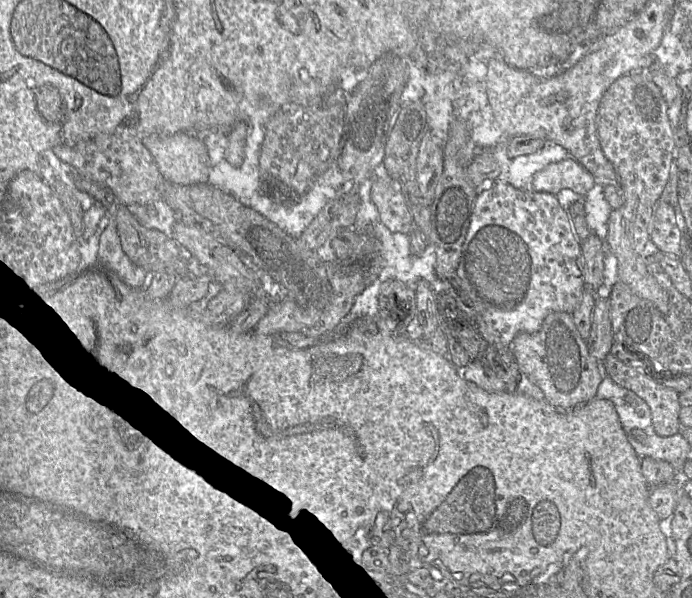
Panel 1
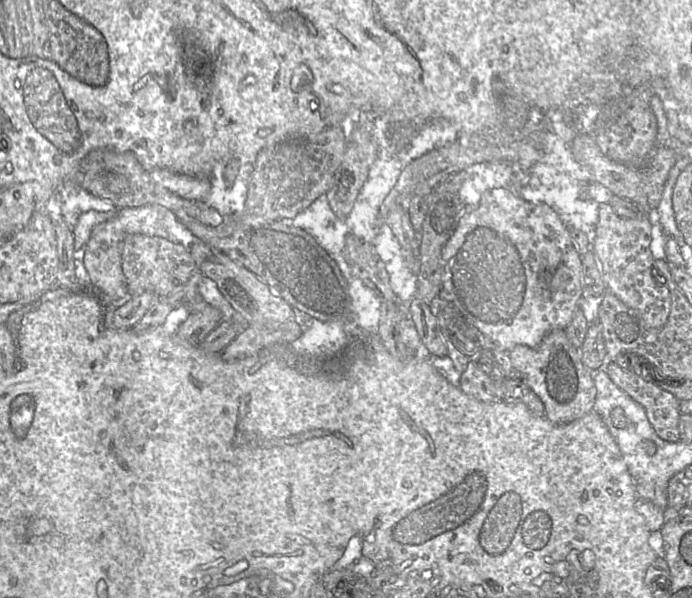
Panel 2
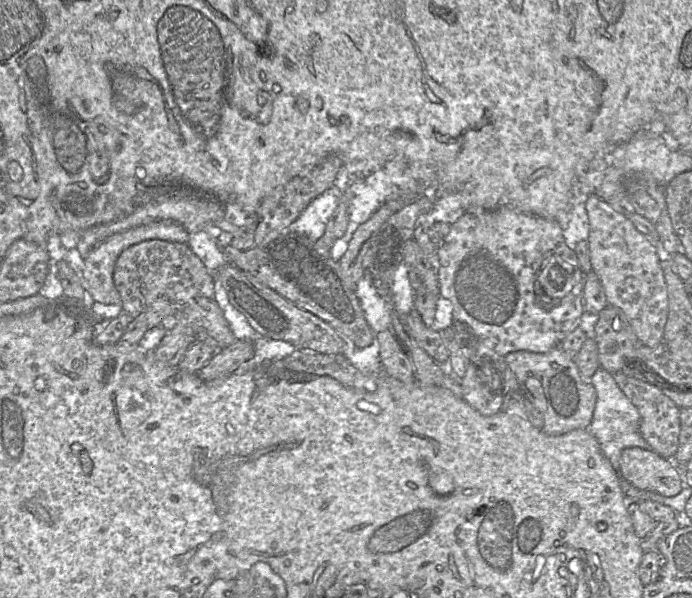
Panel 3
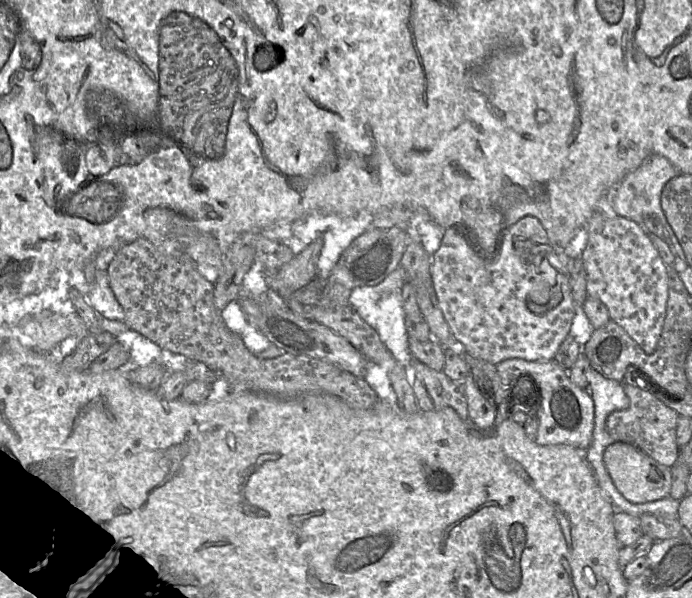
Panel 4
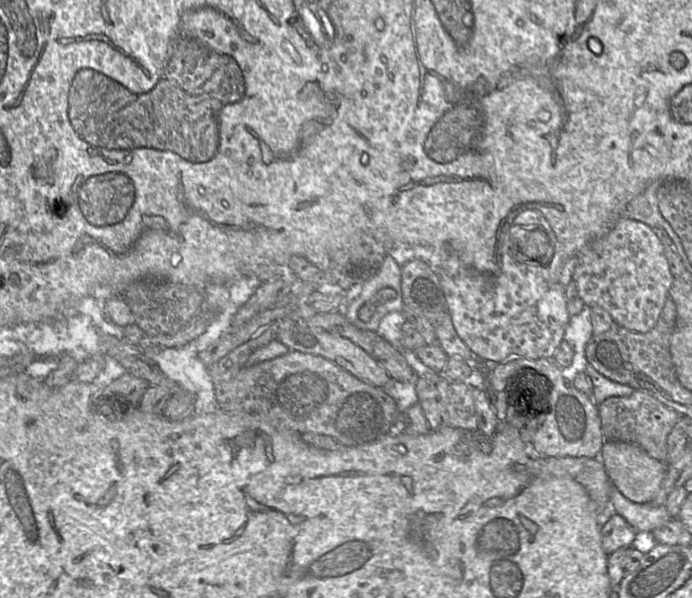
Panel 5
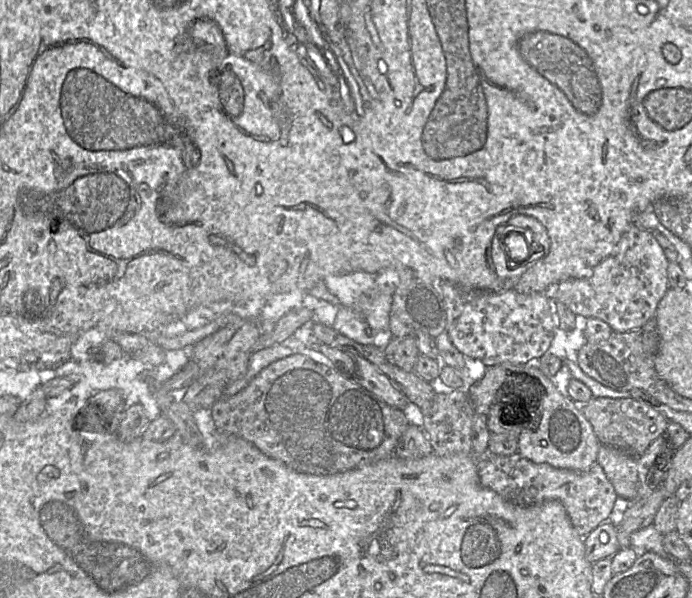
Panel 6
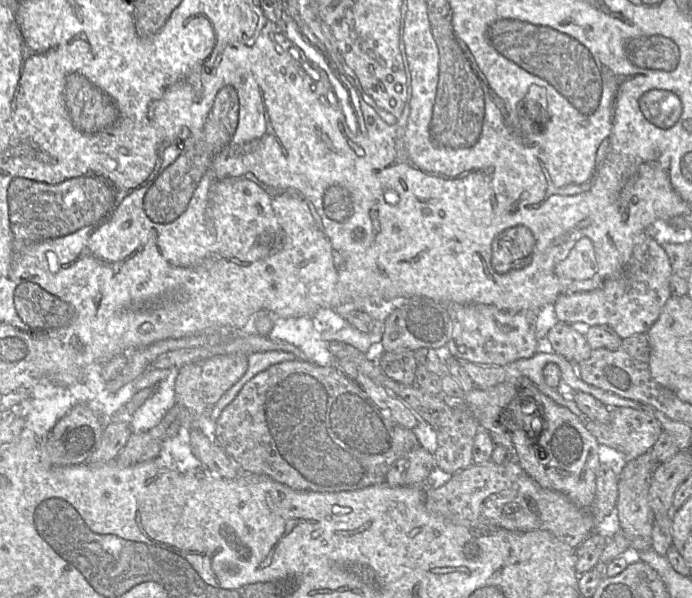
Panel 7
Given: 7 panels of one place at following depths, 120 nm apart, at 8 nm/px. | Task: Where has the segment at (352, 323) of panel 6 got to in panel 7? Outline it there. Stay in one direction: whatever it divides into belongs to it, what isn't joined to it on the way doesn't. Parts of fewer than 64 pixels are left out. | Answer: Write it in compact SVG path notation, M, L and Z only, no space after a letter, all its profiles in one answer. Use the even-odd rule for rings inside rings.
M375 320L375 327L370 333L364 333L349 323L339 331L322 333L322 339L328 344L337 341L352 345L366 354L373 344L382 341L384 330L384 321Z

